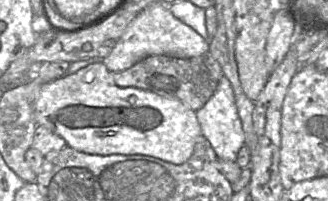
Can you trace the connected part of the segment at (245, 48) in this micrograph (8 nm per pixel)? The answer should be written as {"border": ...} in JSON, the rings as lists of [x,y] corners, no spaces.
{"border":[[[272,17],[244,28],[237,33],[234,53],[240,84],[245,95],[255,101],[271,73],[265,63],[265,45]]]}

